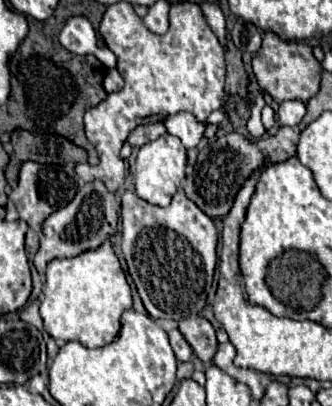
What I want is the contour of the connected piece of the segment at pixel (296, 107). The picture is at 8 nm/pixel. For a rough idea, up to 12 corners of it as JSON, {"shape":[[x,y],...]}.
{"shape":[[298,99],[282,101],[278,121],[298,125],[306,115],[306,103]]}

